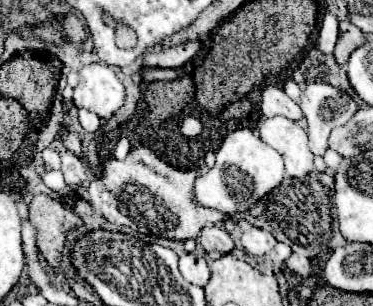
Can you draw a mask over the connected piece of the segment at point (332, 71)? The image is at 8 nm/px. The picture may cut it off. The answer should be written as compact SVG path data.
M315 45L313 51L309 51L301 65L295 69L293 79L295 83L309 83L309 81L325 81L331 83L335 87L339 87L341 91L345 89L345 69L339 67L333 59L331 53L321 53L319 47Z

